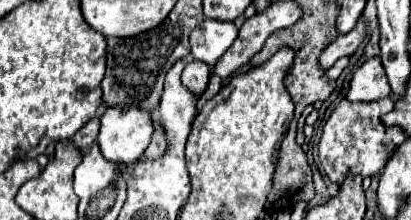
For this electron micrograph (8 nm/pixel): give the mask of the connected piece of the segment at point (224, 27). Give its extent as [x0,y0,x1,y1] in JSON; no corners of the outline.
[190,19,238,67]

